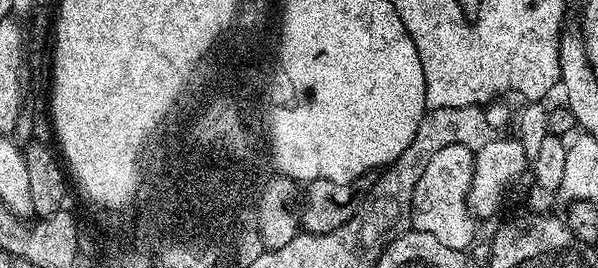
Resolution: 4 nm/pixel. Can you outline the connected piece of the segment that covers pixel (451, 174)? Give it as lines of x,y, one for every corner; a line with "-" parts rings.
446,146
430,158
430,166
422,170
418,184
412,195
411,227
417,232
429,232
442,242
461,250
471,249
472,239
476,236
477,217
468,208
468,187
474,170
473,149
466,146

